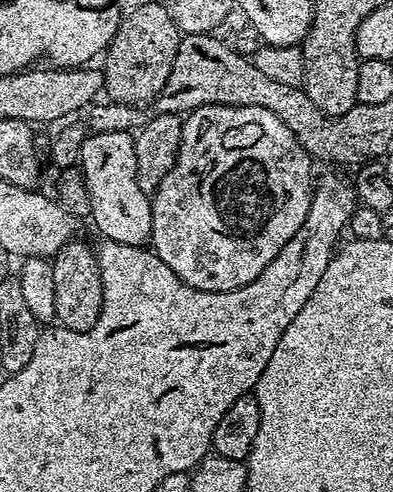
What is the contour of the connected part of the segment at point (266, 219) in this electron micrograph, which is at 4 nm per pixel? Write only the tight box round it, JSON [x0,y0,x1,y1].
[149,106,312,292]

